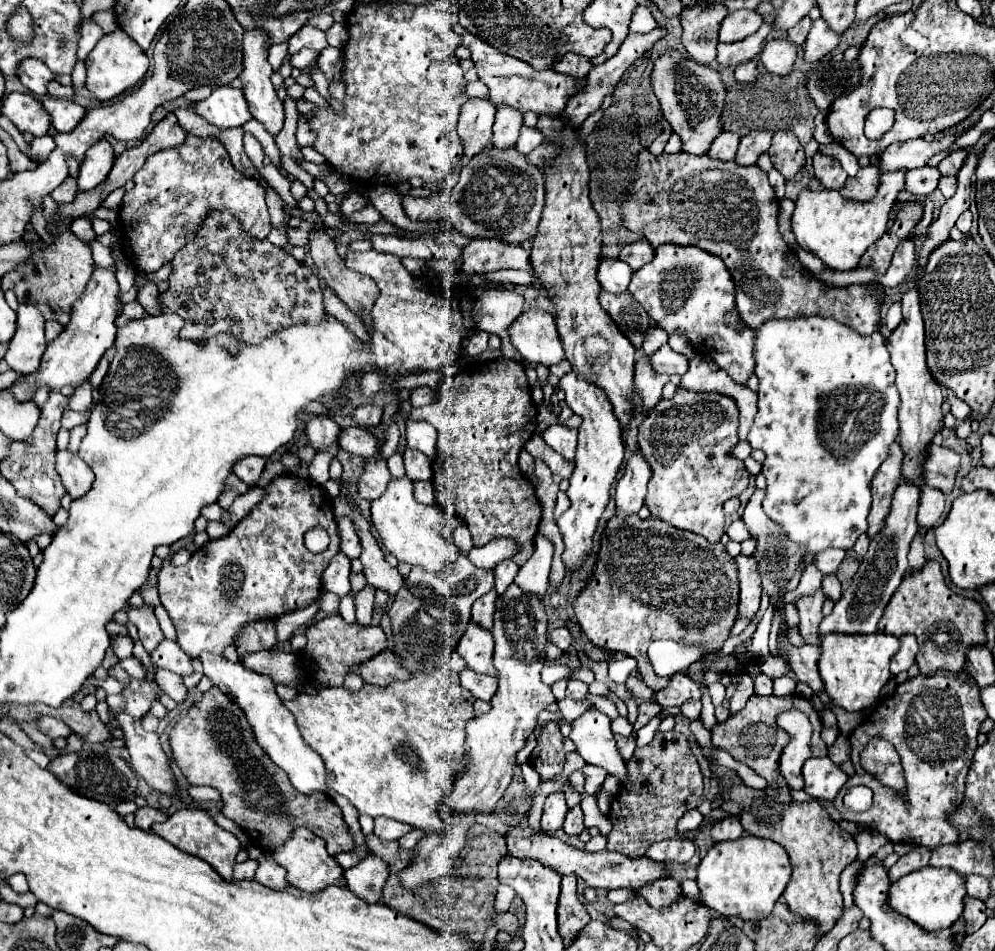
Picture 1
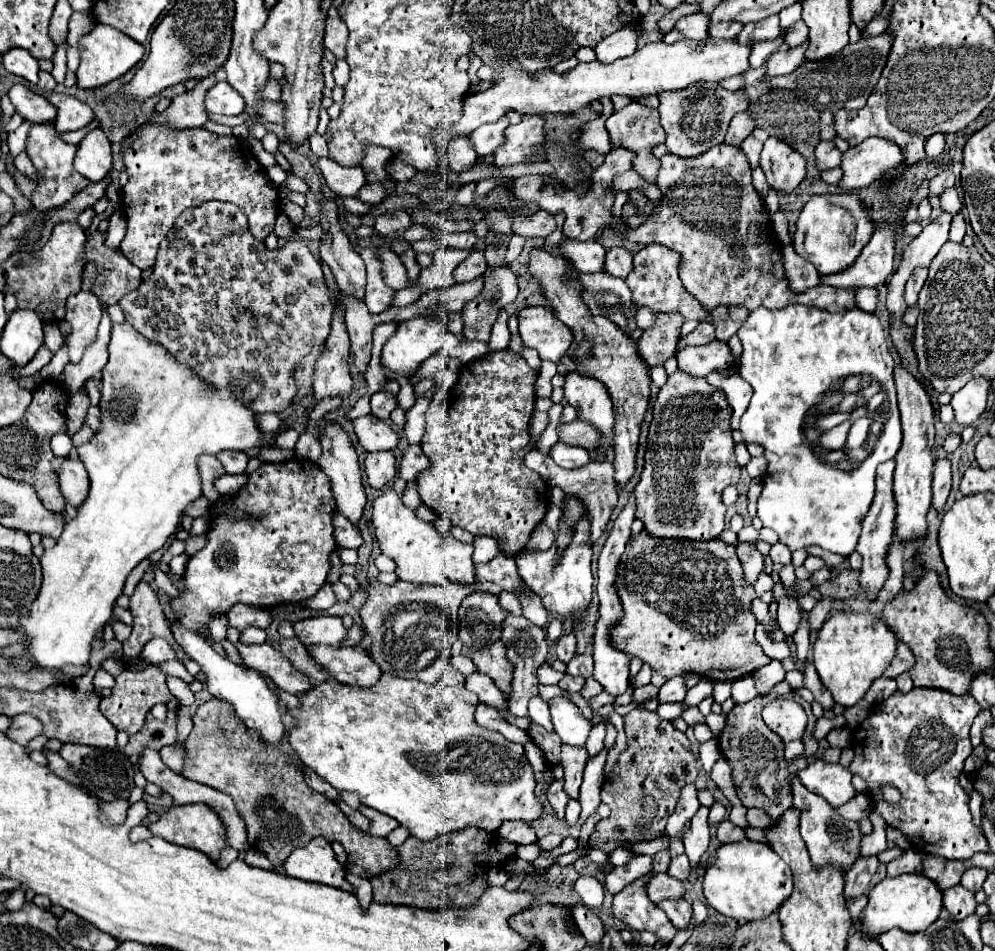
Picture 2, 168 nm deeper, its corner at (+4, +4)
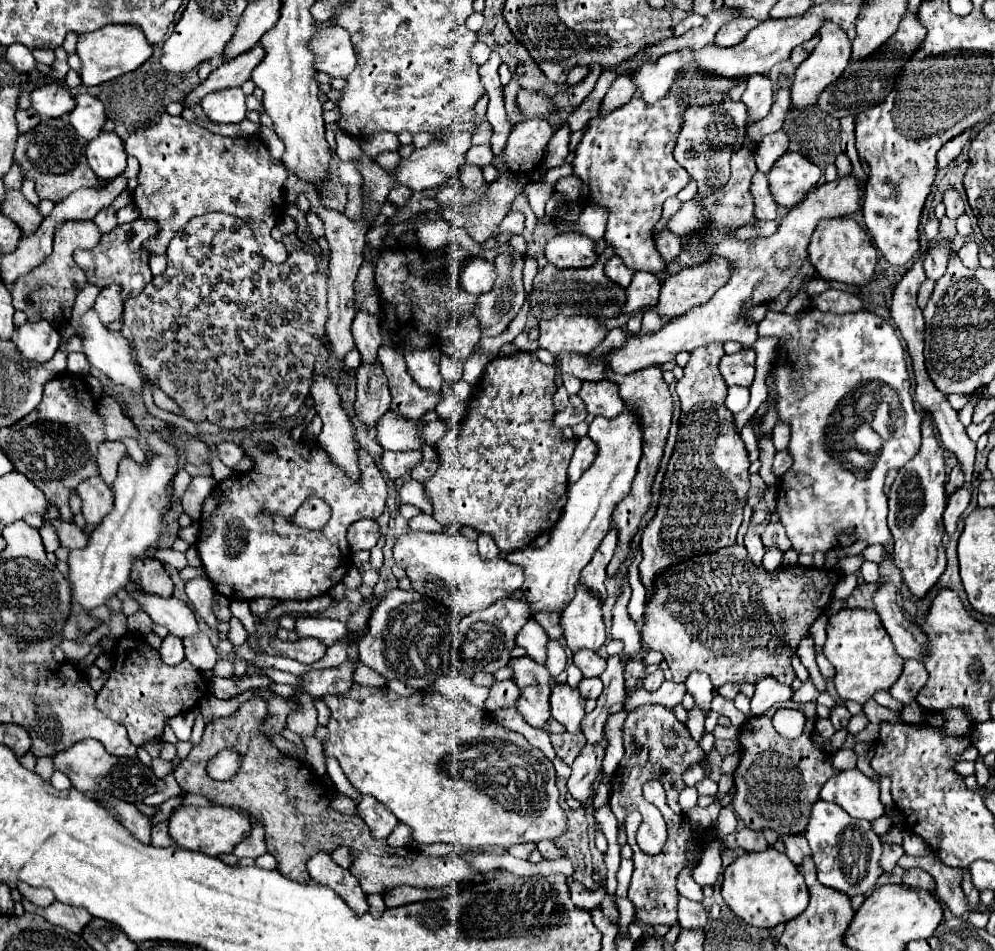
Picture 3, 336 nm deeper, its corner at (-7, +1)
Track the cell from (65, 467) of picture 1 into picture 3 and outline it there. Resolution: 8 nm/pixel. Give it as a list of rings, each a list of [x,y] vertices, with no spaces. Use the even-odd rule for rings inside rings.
[[[100,475],[82,481],[78,485],[78,495],[82,499],[82,515],[90,525],[98,525],[112,511],[114,497]]]

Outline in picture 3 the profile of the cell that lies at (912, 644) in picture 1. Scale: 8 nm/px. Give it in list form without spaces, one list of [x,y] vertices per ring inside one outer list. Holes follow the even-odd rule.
[[[906,659],[902,675],[898,677],[896,685],[892,685],[890,695],[900,703],[910,703],[918,695],[918,691],[926,685],[926,681],[928,681],[928,671],[924,669],[924,663]]]

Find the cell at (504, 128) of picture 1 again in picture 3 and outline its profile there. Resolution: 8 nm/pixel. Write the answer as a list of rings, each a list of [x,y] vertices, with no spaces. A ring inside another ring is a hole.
[[[488,143],[484,145],[474,145],[470,147],[470,151],[466,153],[466,163],[472,163],[472,165],[478,165],[478,167],[484,167],[492,161],[492,149]]]

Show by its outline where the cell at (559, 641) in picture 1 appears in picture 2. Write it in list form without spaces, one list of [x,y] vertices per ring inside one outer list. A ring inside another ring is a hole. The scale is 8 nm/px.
[[[575,634],[561,636],[559,642],[557,642],[557,658],[567,664],[575,654],[577,654],[577,640],[575,640]]]

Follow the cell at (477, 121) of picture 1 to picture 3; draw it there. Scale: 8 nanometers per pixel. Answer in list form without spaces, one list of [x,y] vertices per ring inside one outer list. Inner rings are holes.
[[[468,163],[462,165],[462,169],[460,169],[460,179],[462,179],[462,185],[464,185],[464,187],[470,187],[470,189],[480,189],[480,187],[484,185],[482,169],[476,169],[474,165],[468,165]]]

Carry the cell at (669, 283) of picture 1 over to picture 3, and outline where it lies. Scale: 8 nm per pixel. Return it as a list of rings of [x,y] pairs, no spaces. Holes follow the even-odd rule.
[[[646,271],[634,273],[634,279],[626,289],[626,305],[622,307],[622,313],[636,313],[640,309],[654,307],[658,303],[658,295],[660,279],[654,273]]]

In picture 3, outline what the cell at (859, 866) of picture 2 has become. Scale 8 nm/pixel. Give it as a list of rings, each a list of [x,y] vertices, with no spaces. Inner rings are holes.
[[[884,845],[884,851],[882,851],[882,859],[880,859],[880,869],[884,873],[892,871],[896,861],[904,855],[904,849],[900,845]]]

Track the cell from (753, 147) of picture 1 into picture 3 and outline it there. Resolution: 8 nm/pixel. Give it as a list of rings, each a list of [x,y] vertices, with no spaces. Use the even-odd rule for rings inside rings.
[[[778,131],[778,133],[772,133],[768,137],[764,137],[758,147],[756,147],[756,153],[754,153],[754,159],[756,159],[756,165],[758,165],[758,171],[762,173],[768,173],[770,167],[774,165],[774,161],[786,153],[788,149],[788,135],[784,131]]]

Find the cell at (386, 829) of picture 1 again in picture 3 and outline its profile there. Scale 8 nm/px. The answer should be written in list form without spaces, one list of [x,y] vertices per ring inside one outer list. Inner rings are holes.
[[[370,795],[360,797],[356,813],[364,819],[364,823],[370,827],[372,835],[378,839],[386,839],[398,825],[398,819]]]

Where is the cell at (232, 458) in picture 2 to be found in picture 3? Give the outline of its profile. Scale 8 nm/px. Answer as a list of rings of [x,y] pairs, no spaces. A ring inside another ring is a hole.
[[[220,443],[220,445],[218,445],[218,457],[220,457],[220,461],[222,461],[224,465],[228,465],[230,469],[234,469],[234,467],[242,461],[244,451],[242,451],[242,447],[238,447],[236,443]]]

